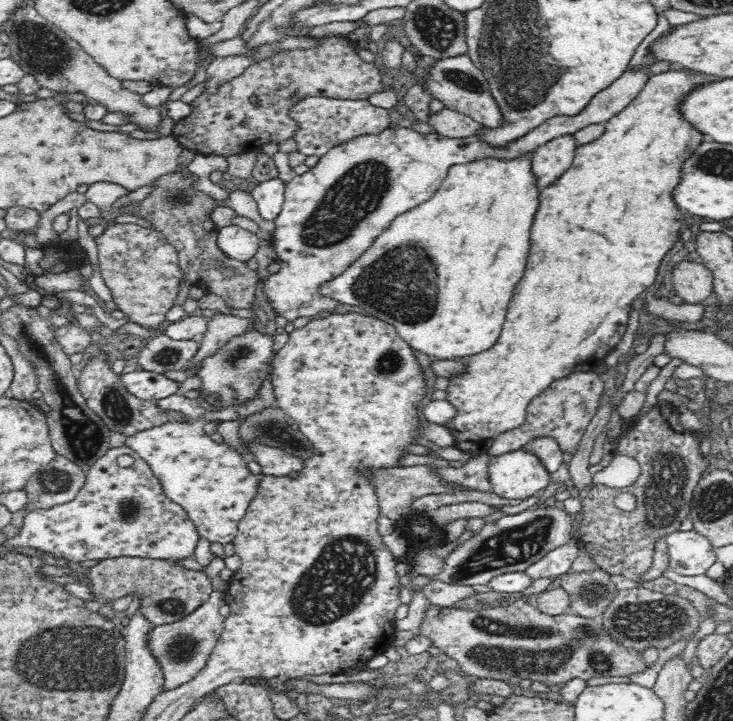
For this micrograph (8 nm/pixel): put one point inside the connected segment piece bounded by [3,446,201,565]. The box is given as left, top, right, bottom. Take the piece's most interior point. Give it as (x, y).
(118, 511)

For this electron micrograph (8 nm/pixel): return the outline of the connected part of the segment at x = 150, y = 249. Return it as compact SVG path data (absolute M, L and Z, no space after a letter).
M136 223L112 224L100 236L95 237L95 241L101 276L110 288L113 301L118 305L119 310L125 313L132 324L138 324L146 330L161 329L166 324L164 322L166 312L174 306L179 284L183 280L176 247L170 244L160 231Z

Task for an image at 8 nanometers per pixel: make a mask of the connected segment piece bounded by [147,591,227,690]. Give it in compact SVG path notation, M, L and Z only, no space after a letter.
M214 591L202 606L182 620L172 624L153 625L150 629L147 634L147 644L165 678L162 690L172 690L190 682L206 666L224 630L225 618L220 615L220 608L224 604L227 604L227 593Z

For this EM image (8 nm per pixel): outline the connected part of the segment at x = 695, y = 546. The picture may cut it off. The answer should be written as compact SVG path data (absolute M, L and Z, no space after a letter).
M694 529L665 536L669 550L669 567L682 576L700 576L717 561L711 542Z

